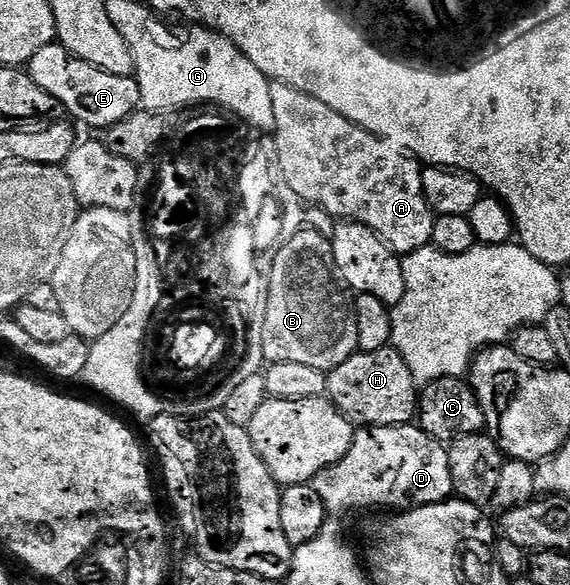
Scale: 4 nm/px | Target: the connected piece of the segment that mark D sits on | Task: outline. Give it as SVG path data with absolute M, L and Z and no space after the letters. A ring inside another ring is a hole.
M417 425L358 427L352 449L336 465L318 474L312 485L331 516L369 507L390 507L386 509L401 513L411 507L442 503L454 495L447 444L436 441Z

